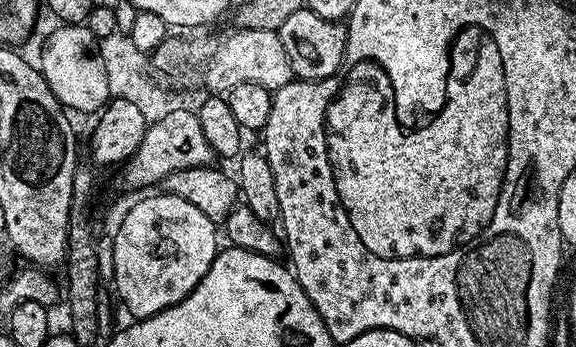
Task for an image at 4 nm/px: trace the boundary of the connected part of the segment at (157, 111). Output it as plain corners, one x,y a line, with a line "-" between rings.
123,31
113,32
100,38
98,48
107,73
110,98
121,98
135,103
140,108
141,115
145,115
148,124
165,119
170,112
178,110
198,113
207,96
206,90
201,87
191,89
192,87
156,86
149,77
151,69
148,56
134,46
130,34

